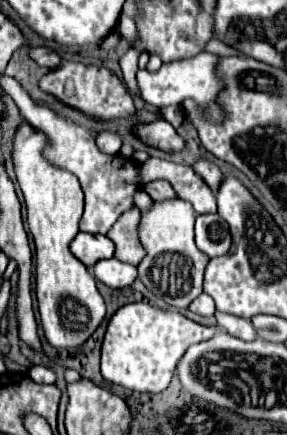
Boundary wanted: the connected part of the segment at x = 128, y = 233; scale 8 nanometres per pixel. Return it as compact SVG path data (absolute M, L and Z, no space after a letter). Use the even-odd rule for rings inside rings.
M134 207L134 211L126 211L126 215L122 215L118 223L114 223L112 231L108 231L108 237L116 245L114 253L116 259L132 265L138 265L144 259L146 249L138 239L138 227L140 227L140 211L138 207Z

